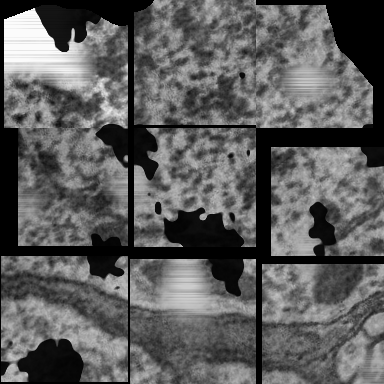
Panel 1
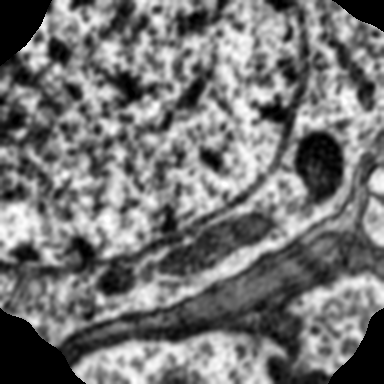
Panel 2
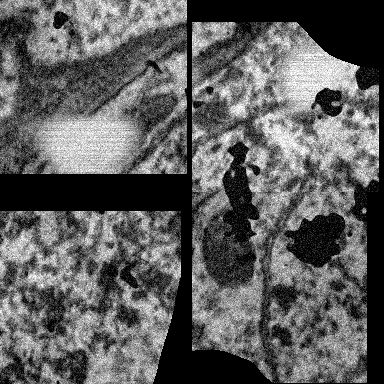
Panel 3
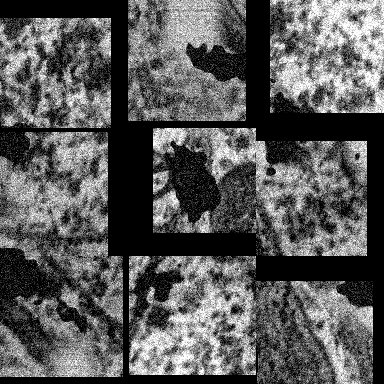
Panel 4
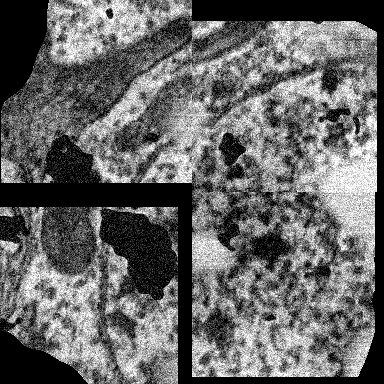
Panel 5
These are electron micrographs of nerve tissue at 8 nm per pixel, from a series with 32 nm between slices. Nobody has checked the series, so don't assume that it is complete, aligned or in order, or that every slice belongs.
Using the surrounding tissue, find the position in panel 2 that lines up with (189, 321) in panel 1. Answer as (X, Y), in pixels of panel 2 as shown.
(228, 286)

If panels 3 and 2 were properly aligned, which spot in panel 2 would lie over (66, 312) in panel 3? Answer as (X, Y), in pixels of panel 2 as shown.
(121, 72)

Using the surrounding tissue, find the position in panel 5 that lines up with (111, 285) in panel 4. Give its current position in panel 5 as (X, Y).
(287, 106)

